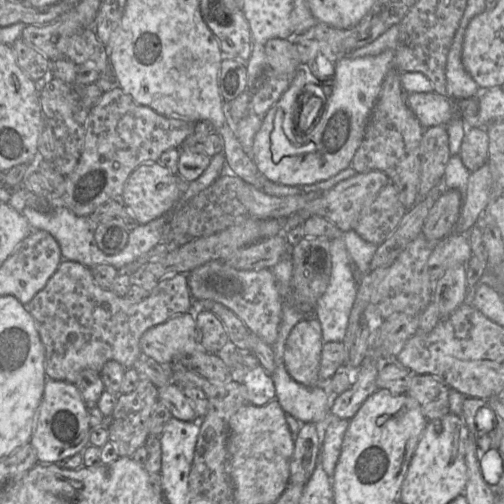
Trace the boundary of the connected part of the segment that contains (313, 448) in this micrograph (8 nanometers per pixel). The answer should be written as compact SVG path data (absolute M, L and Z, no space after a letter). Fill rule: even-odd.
M316 423L301 424L290 460L289 484L305 484L309 480L315 469L318 454L319 437Z

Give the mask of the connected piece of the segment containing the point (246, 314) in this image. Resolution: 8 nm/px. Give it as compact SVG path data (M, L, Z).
M213 260L186 275L190 293L195 301L218 302L233 311L245 326L266 344L271 346L276 341L282 319L282 297L270 269L237 270L223 260Z

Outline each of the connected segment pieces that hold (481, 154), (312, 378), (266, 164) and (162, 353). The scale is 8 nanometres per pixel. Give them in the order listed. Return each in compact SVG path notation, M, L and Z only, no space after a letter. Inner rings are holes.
M467 127L459 156L470 173L488 161L489 137L486 128Z
M306 318L291 330L285 345L284 364L288 374L298 383L307 387L319 386L327 396L331 392L331 378L320 380L318 376L321 351L324 341L320 322L315 318Z
M386 50L382 52L381 54L377 56L364 56L359 58L350 59L347 57L343 57L340 60L338 60L334 66L334 74L331 78L328 78L324 75L320 74L320 71L318 71L318 77L316 77L309 68L306 66L300 66L294 76L292 77L291 83L289 87L285 90L285 92L281 95L280 99L268 110L266 115L263 118L263 123L260 128L260 130L256 133L254 137L254 143L252 147L251 152L251 158L253 159L254 163L256 164L258 170L271 182L286 186L305 186L309 184L314 184L320 181L327 180L334 175L338 174L342 170L346 169L347 167L351 166L352 159L360 146L365 129L368 123L368 120L370 118L370 115L372 113L373 107L377 101L378 95L381 90L382 82L384 80L384 77L386 74L394 68L394 60L395 60L395 50ZM308 84L314 84L314 85L321 85L322 90L324 92L326 100L324 101L324 111L321 115L321 119L319 122L313 127L311 130L310 127L308 127L307 130L301 131L300 129L300 102L299 97L303 93L304 94L304 88Z
M193 312L179 314L150 328L141 336L139 344L142 354L153 358L160 364L171 364L178 354L192 355L196 351L203 351L196 340L196 320Z

